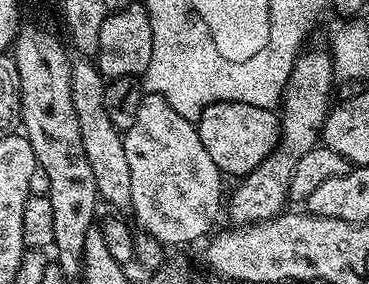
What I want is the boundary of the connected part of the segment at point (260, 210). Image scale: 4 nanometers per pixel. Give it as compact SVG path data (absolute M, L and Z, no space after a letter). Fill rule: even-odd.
M309 48L300 51L299 57L293 62L293 70L283 91L281 107L277 112L277 146L271 151L269 158L261 162L261 166L242 177L232 192L230 189L225 212L235 219L236 225L258 224L260 220L272 220L274 216L280 215L289 204L289 182L293 182L293 170L297 170L297 162L301 162L301 158L320 143L323 124L333 107L331 83L336 83L337 77L330 55L324 49L322 52L319 48Z

